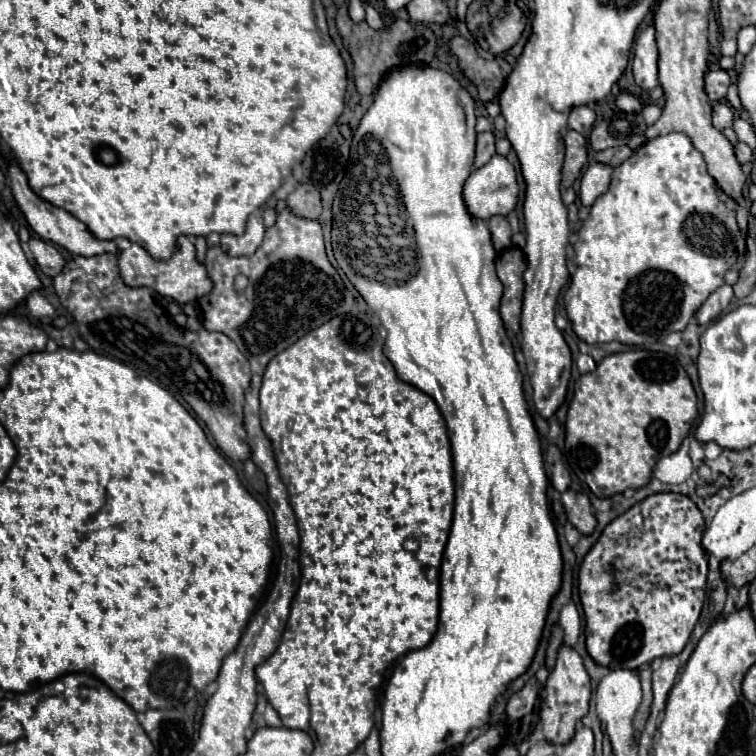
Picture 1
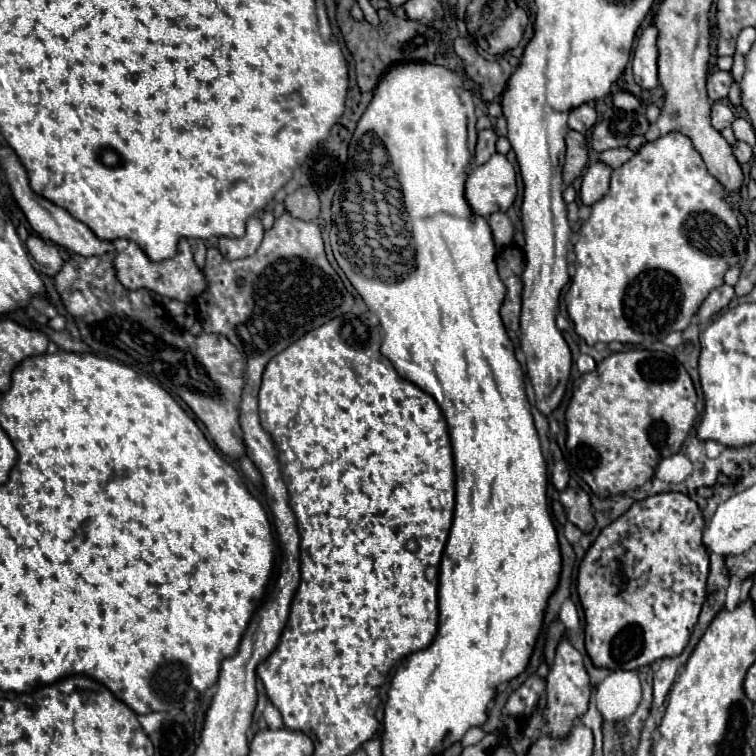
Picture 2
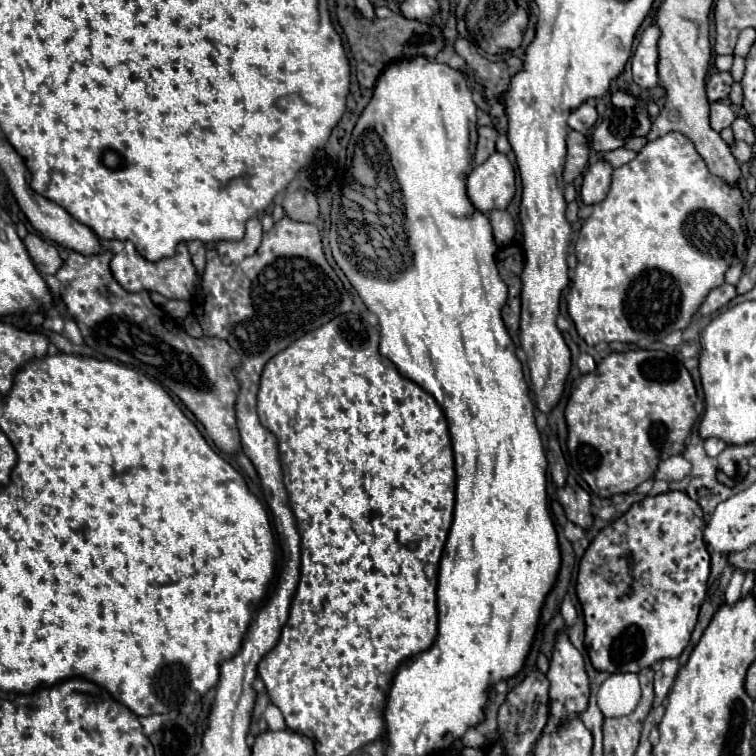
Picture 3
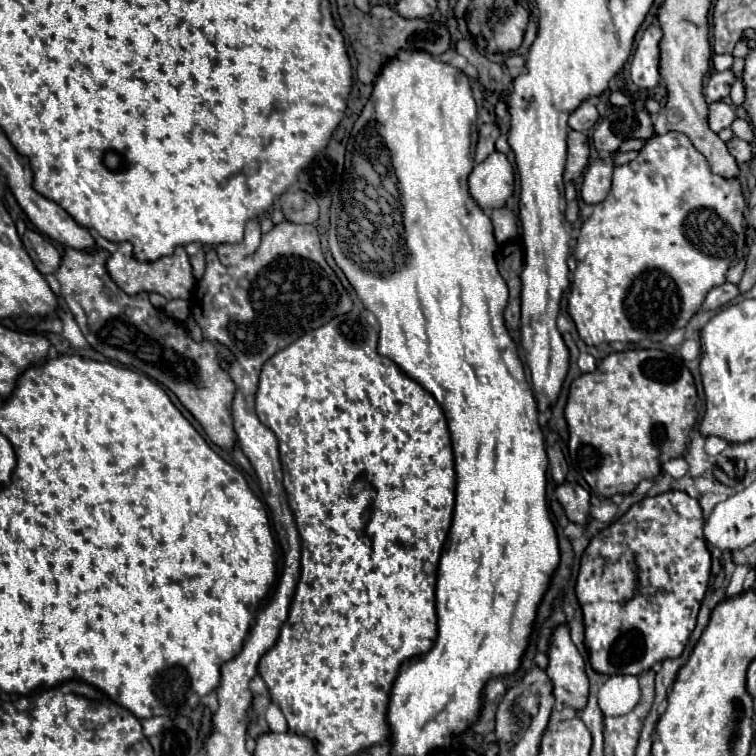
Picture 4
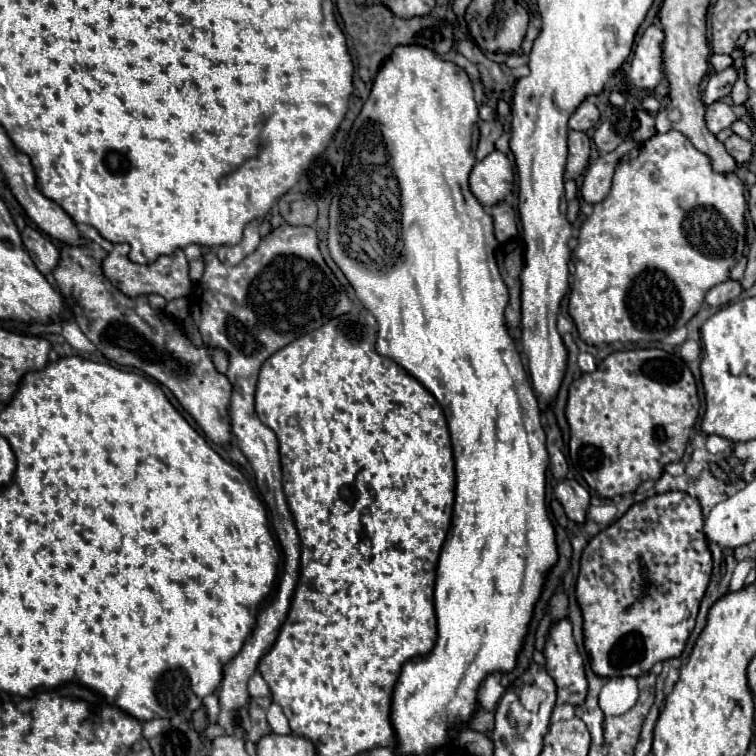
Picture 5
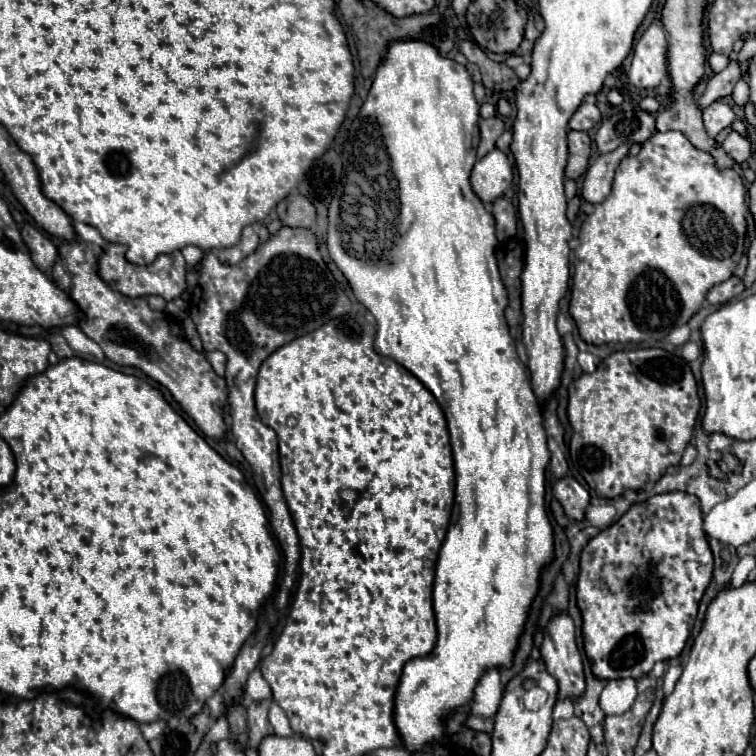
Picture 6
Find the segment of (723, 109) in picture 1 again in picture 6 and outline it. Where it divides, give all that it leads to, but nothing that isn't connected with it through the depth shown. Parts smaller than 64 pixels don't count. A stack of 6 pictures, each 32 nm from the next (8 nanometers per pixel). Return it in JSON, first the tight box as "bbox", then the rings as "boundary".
{"bbox":[702,100,736,138],"boundary":[[[720,100],[712,102],[708,108],[704,108],[702,118],[704,118],[704,128],[706,128],[706,132],[708,132],[710,138],[716,138],[716,134],[722,128],[730,126],[736,120],[732,108],[726,102],[720,102]]]}

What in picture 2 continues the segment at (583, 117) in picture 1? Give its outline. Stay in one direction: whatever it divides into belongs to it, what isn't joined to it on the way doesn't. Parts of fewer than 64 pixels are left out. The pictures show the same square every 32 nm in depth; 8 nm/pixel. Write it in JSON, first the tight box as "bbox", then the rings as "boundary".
{"bbox":[568,104,596,134],"boundary":[[[582,104],[582,106],[574,108],[568,118],[568,126],[582,134],[588,134],[592,130],[594,122],[596,122],[596,110],[590,104]]]}

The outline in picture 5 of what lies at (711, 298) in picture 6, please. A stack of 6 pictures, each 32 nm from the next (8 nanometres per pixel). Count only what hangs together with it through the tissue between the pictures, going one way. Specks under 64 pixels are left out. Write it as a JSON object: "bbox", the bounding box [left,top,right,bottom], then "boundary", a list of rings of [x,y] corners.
{"bbox":[706,280,742,308],"boundary":[[[726,280],[726,282],[718,284],[718,286],[714,286],[706,294],[706,302],[708,302],[708,306],[720,308],[720,306],[728,304],[730,300],[734,300],[740,292],[742,292],[742,284],[738,280]]]}

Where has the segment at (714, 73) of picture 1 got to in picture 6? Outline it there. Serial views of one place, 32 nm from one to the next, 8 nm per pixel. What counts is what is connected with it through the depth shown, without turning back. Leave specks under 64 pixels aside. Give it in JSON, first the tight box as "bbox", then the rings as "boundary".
{"bbox":[698,60,742,108],"boundary":[[[732,60],[722,72],[712,74],[712,78],[708,80],[708,88],[706,88],[704,96],[698,100],[698,106],[706,108],[706,106],[710,106],[712,102],[716,102],[724,96],[730,96],[736,82],[740,80],[740,74],[742,74],[742,70],[740,70],[738,60]]]}

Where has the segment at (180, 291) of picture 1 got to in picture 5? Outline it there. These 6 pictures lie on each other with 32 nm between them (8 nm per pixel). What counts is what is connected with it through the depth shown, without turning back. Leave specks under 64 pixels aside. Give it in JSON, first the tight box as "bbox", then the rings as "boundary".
{"bbox":[102,244,192,300],"boundary":[[[114,244],[112,252],[102,260],[102,272],[112,282],[112,286],[116,286],[120,292],[132,298],[140,294],[160,294],[166,300],[174,300],[174,298],[184,298],[192,286],[188,278],[188,262],[182,250],[176,250],[170,256],[160,256],[152,264],[138,266],[128,260],[128,244]]]}

